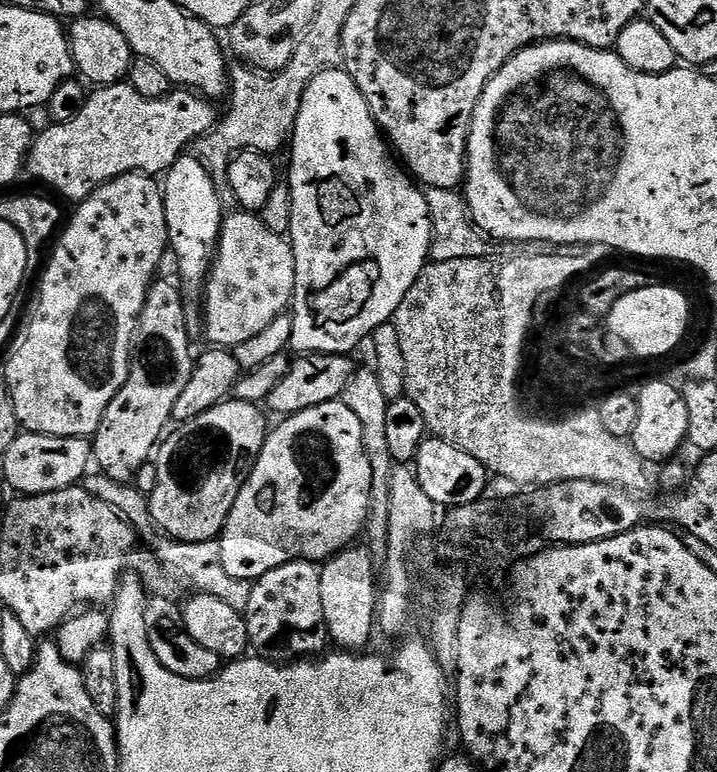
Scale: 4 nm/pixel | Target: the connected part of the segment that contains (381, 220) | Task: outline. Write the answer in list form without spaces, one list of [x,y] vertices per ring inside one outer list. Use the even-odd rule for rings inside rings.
[[[337,66],[320,72],[312,79],[310,86],[306,86],[302,94],[302,106],[298,110],[296,125],[290,137],[291,148],[292,161],[288,164],[288,177],[286,177],[287,186],[292,192],[290,243],[296,263],[296,294],[290,308],[294,326],[291,347],[297,348],[295,351],[300,354],[309,352],[322,352],[325,356],[352,354],[364,339],[367,341],[373,335],[376,328],[389,323],[395,317],[402,298],[406,298],[410,286],[418,282],[422,270],[430,262],[432,224],[427,208],[427,198],[418,187],[417,181],[413,180],[411,175],[406,174],[405,169],[394,159],[393,149],[372,117],[370,106],[366,106],[366,98],[362,98],[354,78],[350,78],[350,74],[344,71],[343,67]]]

